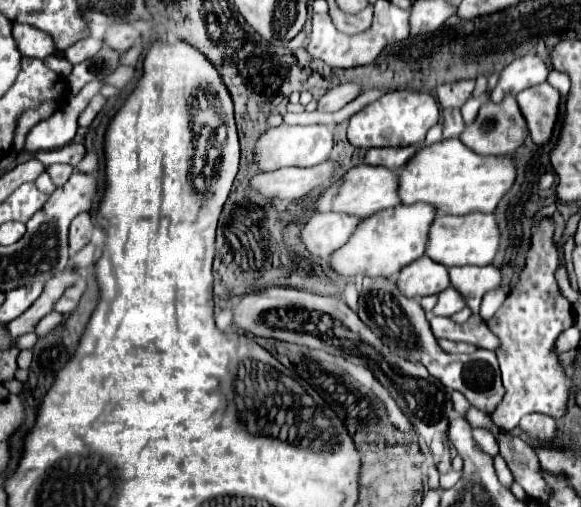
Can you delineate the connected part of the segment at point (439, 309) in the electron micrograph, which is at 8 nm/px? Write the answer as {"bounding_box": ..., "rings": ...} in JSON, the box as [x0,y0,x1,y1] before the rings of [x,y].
{"bounding_box":[434,287,466,317],"rings":[[[448,287],[448,289],[444,289],[444,291],[438,293],[438,303],[436,303],[436,307],[434,307],[434,313],[448,317],[448,315],[464,309],[464,305],[466,305],[466,303],[464,303],[464,299],[460,297],[460,293],[456,293],[454,287]]]}

